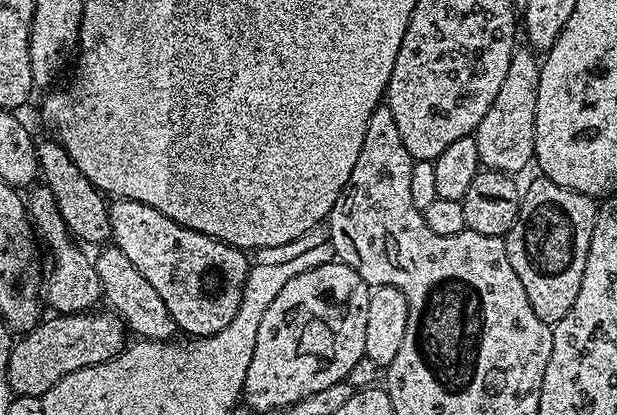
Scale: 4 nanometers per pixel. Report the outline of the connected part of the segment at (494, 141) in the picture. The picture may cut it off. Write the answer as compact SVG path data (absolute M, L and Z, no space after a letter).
M520 47L513 54L509 70L505 73L505 82L501 85L497 98L493 98L489 114L481 118L473 133L479 163L484 169L516 174L527 163L535 160L535 111L540 67L540 57L530 47Z

